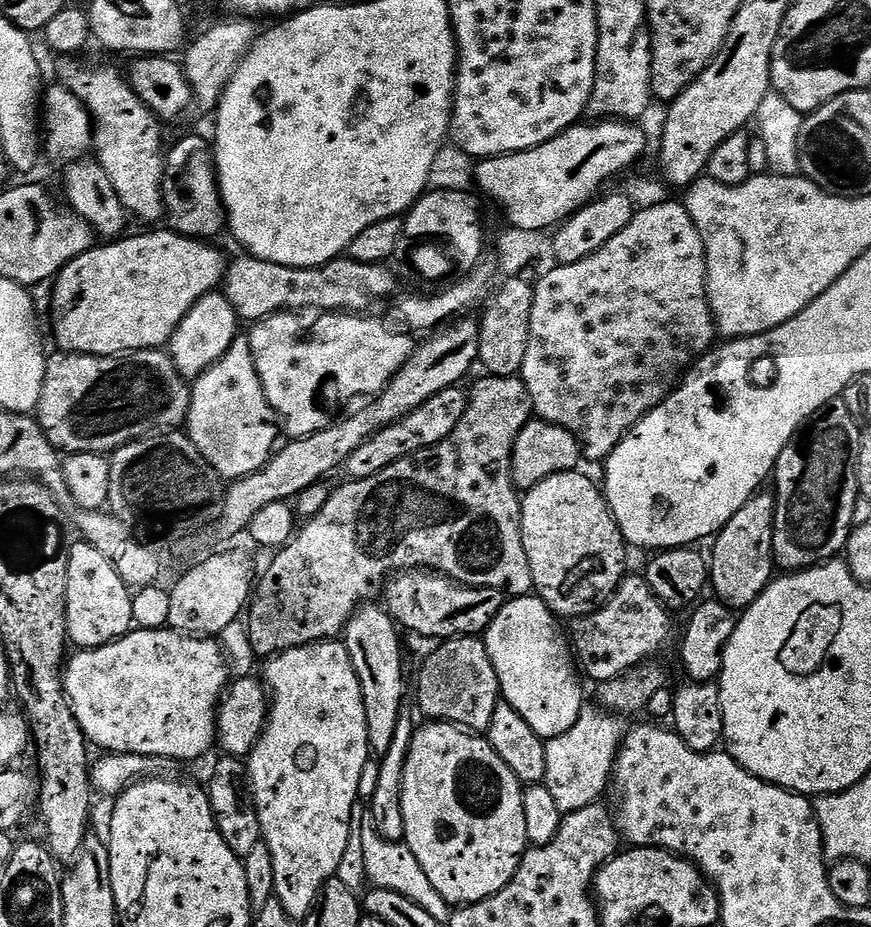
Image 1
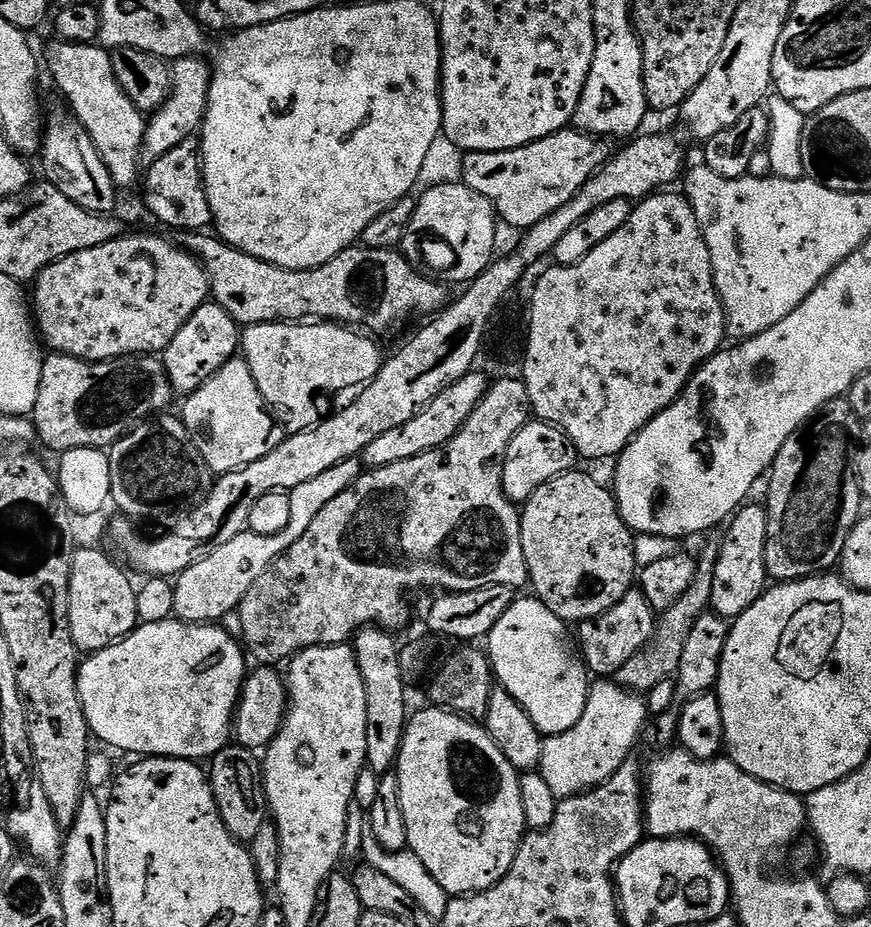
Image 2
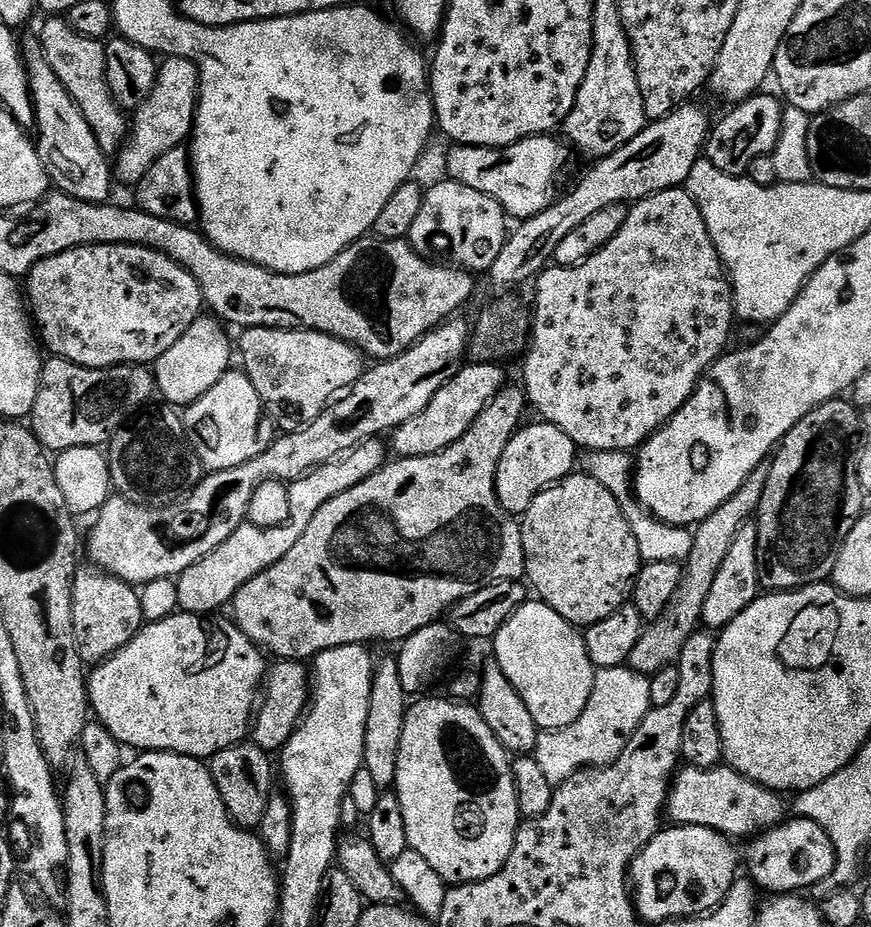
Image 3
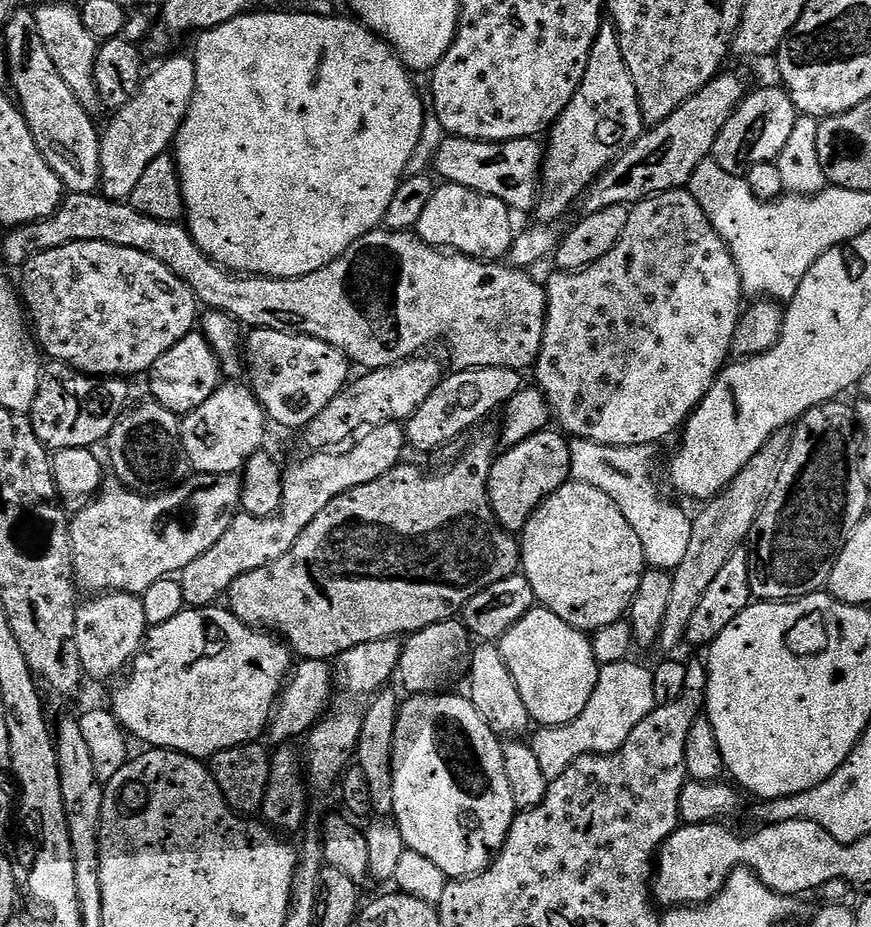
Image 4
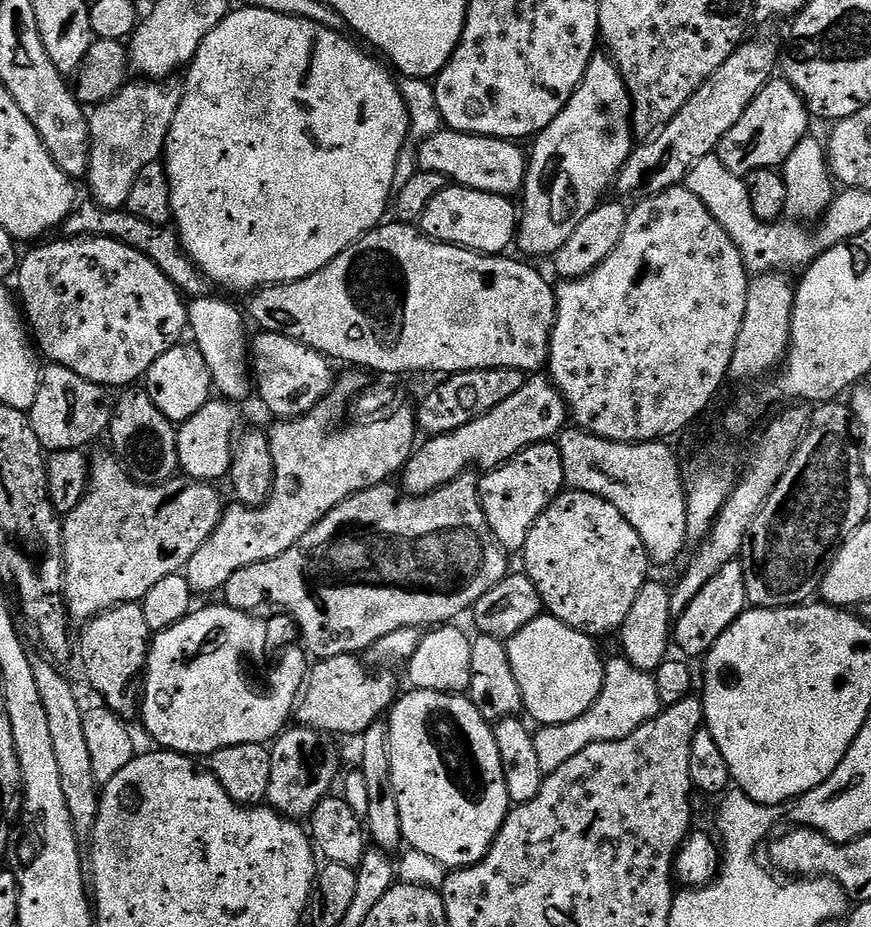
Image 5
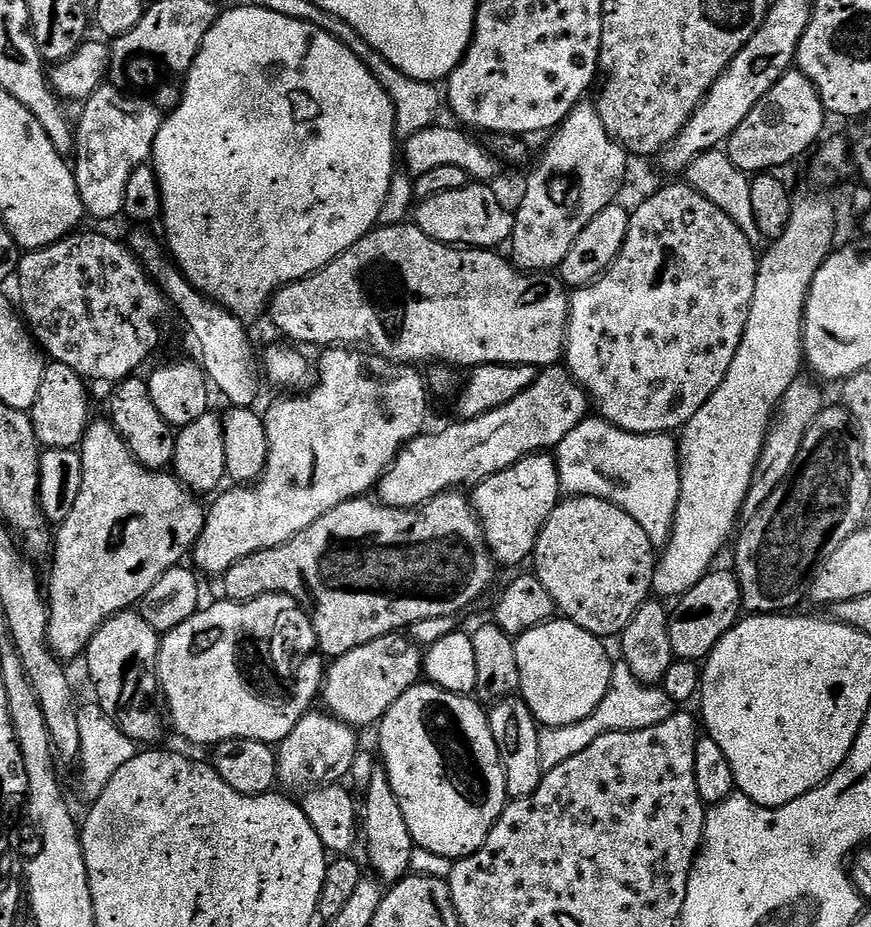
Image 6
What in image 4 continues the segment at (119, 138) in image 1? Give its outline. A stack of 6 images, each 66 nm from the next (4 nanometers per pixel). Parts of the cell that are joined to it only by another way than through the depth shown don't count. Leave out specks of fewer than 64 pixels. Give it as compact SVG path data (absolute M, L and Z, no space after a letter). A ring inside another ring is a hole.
M44 4L35 9L36 21L38 22L38 34L42 38L42 46L46 46L46 54L50 54L50 62L58 74L62 74L62 82L74 90L74 98L83 108L89 110L101 107L100 95L94 82L94 66L96 65L96 53L98 42L82 26L80 9L72 4Z

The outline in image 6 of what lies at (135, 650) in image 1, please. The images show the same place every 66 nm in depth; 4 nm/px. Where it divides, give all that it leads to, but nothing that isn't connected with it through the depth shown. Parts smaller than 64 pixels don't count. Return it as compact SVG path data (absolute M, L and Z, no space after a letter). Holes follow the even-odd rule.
M271 592L270 594L266 594L265 596L259 596L258 598L254 598L253 600L246 600L243 602L237 602L235 600L229 600L227 598L221 599L221 604L212 604L207 608L207 606L201 607L197 612L193 614L186 622L182 622L175 628L174 630L170 630L169 632L163 633L161 642L160 642L160 659L158 661L158 688L162 693L164 692L164 700L168 703L168 716L167 719L170 721L172 719L172 724L176 727L176 732L181 736L184 740L189 740L192 744L208 744L207 746L215 746L217 744L221 744L223 740L233 740L234 738L250 738L251 740L257 740L258 742L262 742L263 744L271 744L273 746L279 745L280 741L284 740L290 734L290 730L294 730L294 726L298 726L298 722L307 712L313 711L315 702L317 703L318 697L321 695L323 686L324 686L324 674L326 671L326 660L323 655L317 654L318 645L316 643L316 631L314 630L314 626L312 625L311 615L299 604L293 596L284 596L280 592Z

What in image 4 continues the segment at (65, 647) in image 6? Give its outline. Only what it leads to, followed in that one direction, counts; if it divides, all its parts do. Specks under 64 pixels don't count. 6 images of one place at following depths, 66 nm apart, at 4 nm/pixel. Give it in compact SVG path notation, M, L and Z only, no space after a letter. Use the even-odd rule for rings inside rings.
M239 475L205 476L189 478L169 492L158 496L140 496L131 492L119 482L108 482L101 487L92 501L70 520L72 534L72 569L76 572L76 582L88 594L110 592L130 592L142 594L154 586L154 582L175 577L194 558L202 558L206 550L230 530L234 518L241 511Z

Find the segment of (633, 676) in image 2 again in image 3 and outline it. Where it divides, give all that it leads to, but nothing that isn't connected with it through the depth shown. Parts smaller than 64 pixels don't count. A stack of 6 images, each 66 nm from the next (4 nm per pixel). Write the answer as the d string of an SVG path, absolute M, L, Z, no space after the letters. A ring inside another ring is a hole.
M767 471L753 472L751 478L742 486L742 490L738 490L738 494L730 498L730 502L722 502L722 506L718 506L718 510L714 510L710 518L695 525L690 554L682 561L682 582L678 582L678 590L674 590L674 598L670 598L666 610L662 610L662 614L658 614L658 618L643 629L634 650L630 650L627 667L650 678L658 670L666 670L675 665L690 634L694 634L701 627L702 606L706 606L706 597L714 587L714 578L718 575L718 569L726 559L726 554L730 554L730 546L738 530L742 530L760 511L767 477Z

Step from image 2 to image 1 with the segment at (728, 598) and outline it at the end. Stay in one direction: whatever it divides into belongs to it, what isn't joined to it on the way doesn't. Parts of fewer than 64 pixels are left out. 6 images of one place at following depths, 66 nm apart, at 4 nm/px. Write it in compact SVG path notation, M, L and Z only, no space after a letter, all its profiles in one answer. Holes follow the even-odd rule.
M761 490L756 495L749 498L746 506L726 522L726 526L717 532L712 544L712 556L710 552L710 588L715 599L723 602L728 608L733 610L743 610L753 604L753 602L766 591L768 585L774 579L774 514L776 513L776 497L771 491Z

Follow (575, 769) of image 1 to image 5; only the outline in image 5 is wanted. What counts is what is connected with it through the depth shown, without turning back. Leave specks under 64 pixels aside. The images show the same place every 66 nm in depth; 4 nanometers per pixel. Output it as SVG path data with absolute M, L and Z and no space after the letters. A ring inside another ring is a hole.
M616 654L613 660L609 659L604 666L604 685L590 710L574 722L562 722L561 724L546 724L535 729L532 741L534 742L534 754L538 754L538 766L542 766L544 773L558 770L574 754L586 750L586 746L594 746L598 742L618 742L638 726L654 719L662 710L658 698L658 686L653 673L638 670L623 655Z

